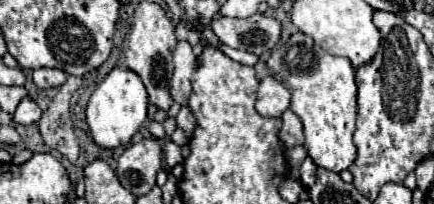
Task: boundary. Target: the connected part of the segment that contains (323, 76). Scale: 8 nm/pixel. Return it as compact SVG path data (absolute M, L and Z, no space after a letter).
M298 32L290 36L282 46L278 46L268 60L272 76L282 82L288 90L292 90L290 110L300 116L304 124L304 148L308 156L332 172L348 170L356 160L356 146L352 142L354 122L356 122L356 82L354 82L354 66L348 58L338 58L328 54L326 50L316 52L314 40L306 34Z

